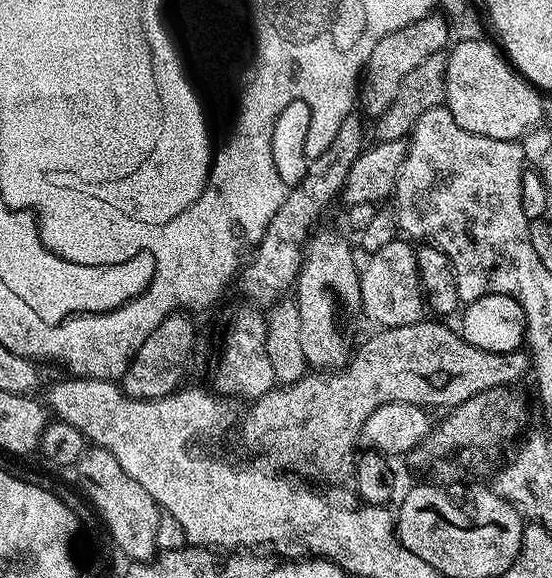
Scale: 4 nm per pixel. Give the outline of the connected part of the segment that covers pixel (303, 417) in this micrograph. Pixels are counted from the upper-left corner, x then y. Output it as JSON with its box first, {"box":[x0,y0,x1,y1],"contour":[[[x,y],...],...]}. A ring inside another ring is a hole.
{"box":[238,319,530,485],"contour":[[[421,319],[415,321],[412,325],[399,325],[393,329],[381,328],[380,333],[376,333],[364,346],[357,348],[355,352],[349,356],[346,364],[335,371],[308,371],[304,376],[292,381],[288,385],[277,384],[276,388],[270,390],[266,395],[262,395],[257,401],[251,402],[247,406],[248,414],[241,416],[238,421],[238,429],[240,425],[240,441],[252,453],[265,453],[268,457],[273,457],[281,470],[287,471],[292,475],[304,475],[300,473],[312,473],[311,480],[325,481],[328,485],[344,485],[353,480],[354,473],[354,454],[357,452],[356,441],[361,440],[364,424],[368,422],[368,416],[378,407],[382,407],[386,403],[394,403],[395,401],[408,401],[411,405],[419,405],[421,407],[433,407],[432,405],[444,405],[443,407],[455,407],[461,405],[466,399],[470,399],[474,395],[478,395],[487,389],[500,389],[503,387],[513,386],[522,377],[530,373],[530,357],[527,352],[515,349],[509,353],[495,353],[494,351],[482,351],[478,347],[474,347],[469,341],[465,341],[455,328],[452,329],[448,325],[443,325],[443,320],[432,319],[436,321],[428,321],[429,319]]]}

